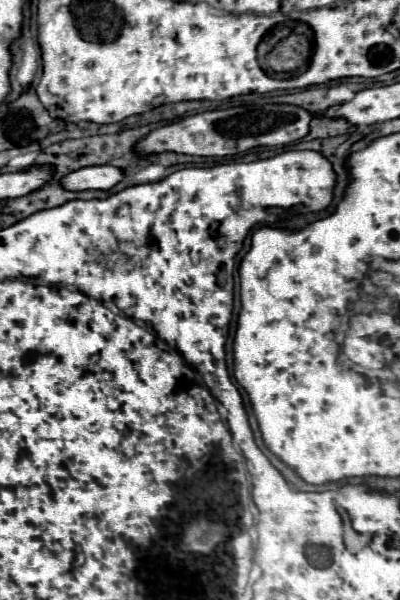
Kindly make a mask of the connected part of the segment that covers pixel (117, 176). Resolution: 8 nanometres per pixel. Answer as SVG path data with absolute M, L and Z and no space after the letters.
M99 165L99 167L83 167L79 171L69 173L61 179L61 185L69 191L85 191L85 189L111 189L119 181L125 179L123 169L113 165Z

